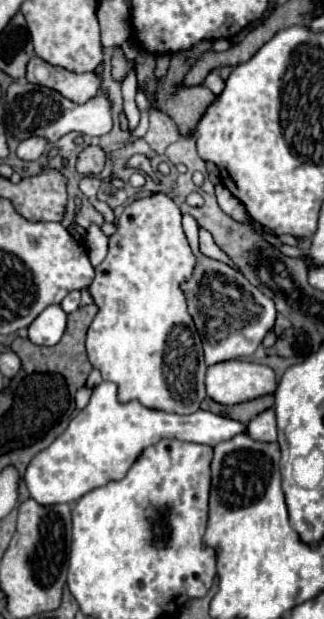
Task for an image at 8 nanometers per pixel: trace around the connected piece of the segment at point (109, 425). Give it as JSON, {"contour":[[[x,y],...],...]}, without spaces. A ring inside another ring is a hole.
{"contour":[[[103,381],[93,389],[89,405],[71,419],[67,431],[45,451],[35,455],[25,473],[25,485],[29,497],[39,505],[57,505],[57,503],[75,503],[85,493],[121,479],[141,451],[149,445],[155,445],[159,439],[179,439],[201,445],[217,445],[245,431],[245,425],[229,417],[221,417],[209,411],[197,411],[191,415],[175,415],[165,411],[155,411],[143,407],[139,401],[119,403],[117,385]]]}

